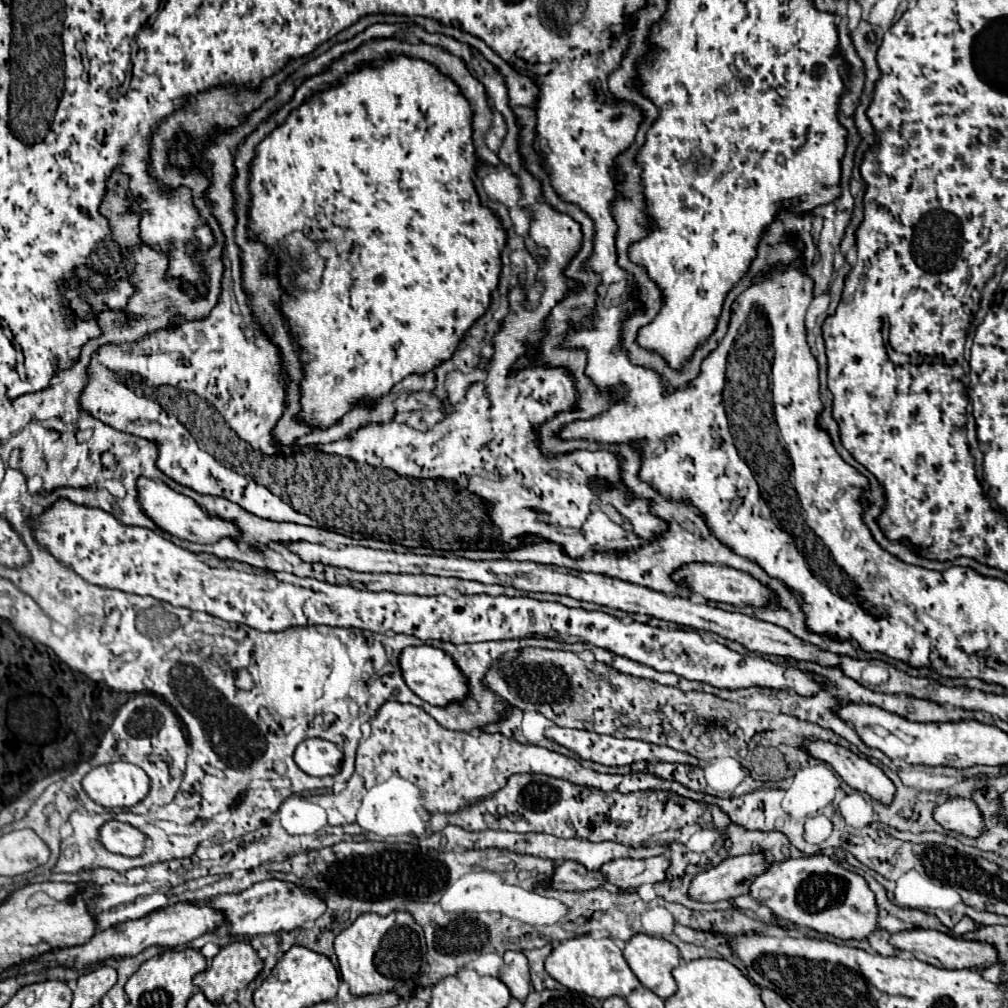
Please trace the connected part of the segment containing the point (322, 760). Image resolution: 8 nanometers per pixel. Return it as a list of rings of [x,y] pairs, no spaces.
[[[305,739],[295,751],[295,763],[313,777],[337,775],[343,763],[343,751],[325,739]]]

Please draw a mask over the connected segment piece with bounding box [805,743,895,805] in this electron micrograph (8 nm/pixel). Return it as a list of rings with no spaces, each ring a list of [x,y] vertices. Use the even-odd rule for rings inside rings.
[[[807,743],[805,751],[829,763],[849,787],[867,793],[871,799],[881,801],[883,805],[893,803],[893,795],[895,795],[893,781],[867,759],[861,759],[849,749],[837,747],[833,743]]]

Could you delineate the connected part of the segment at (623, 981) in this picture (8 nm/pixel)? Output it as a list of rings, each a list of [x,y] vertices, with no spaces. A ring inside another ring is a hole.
[[[589,935],[573,937],[573,939],[561,943],[557,949],[553,949],[553,953],[545,961],[545,969],[563,987],[577,991],[577,993],[585,993],[585,995],[601,999],[601,1001],[607,997],[613,997],[613,995],[627,997],[633,989],[637,989],[641,985],[639,979],[629,969],[621,949],[609,937],[601,937],[601,939],[595,939]]]

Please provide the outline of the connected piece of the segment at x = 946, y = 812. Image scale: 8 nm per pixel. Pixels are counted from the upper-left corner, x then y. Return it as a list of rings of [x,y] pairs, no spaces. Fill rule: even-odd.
[[[953,797],[951,801],[937,805],[935,819],[945,829],[957,831],[973,839],[985,831],[985,821],[979,807],[971,799],[963,799],[963,797]]]

